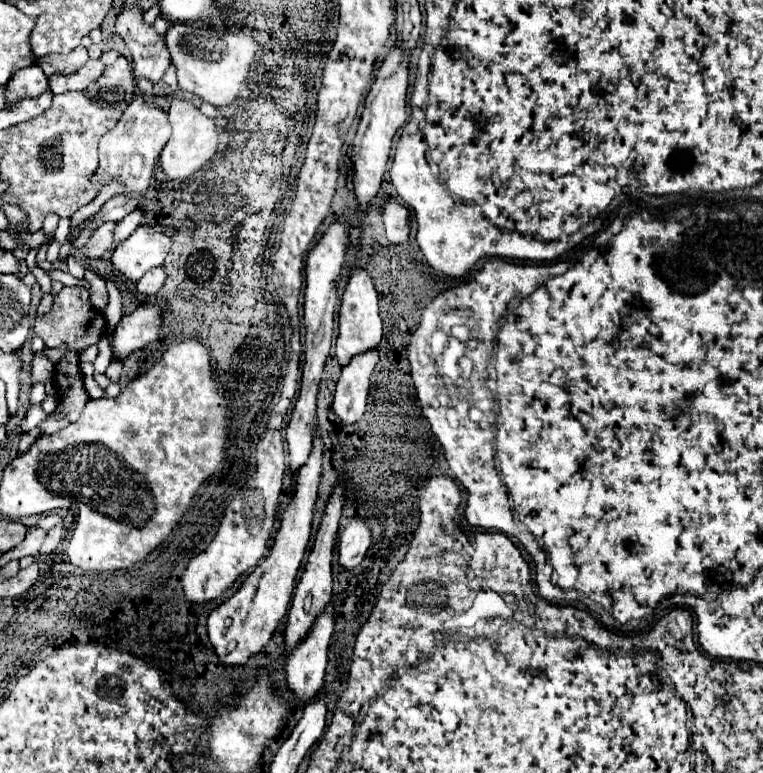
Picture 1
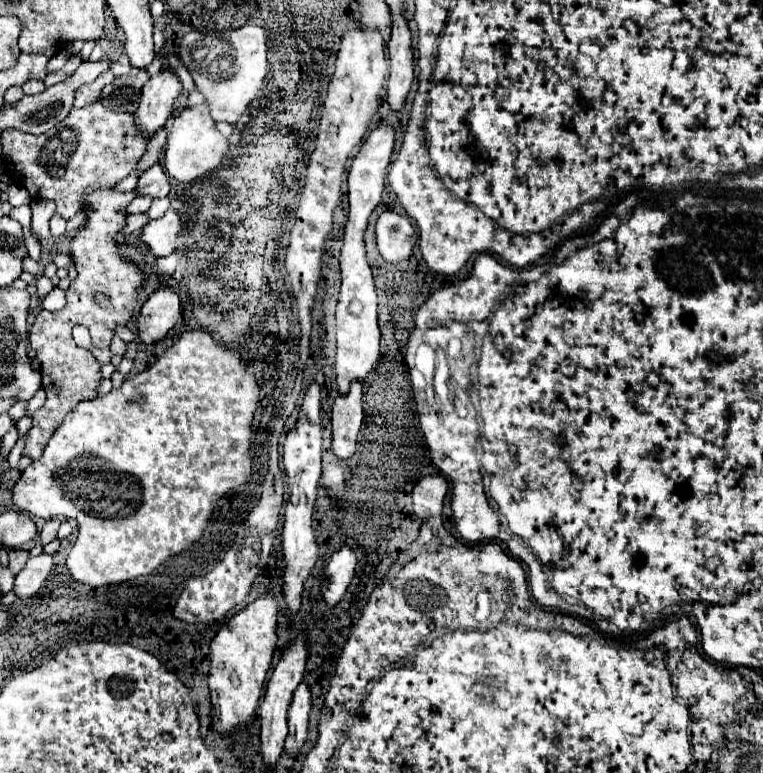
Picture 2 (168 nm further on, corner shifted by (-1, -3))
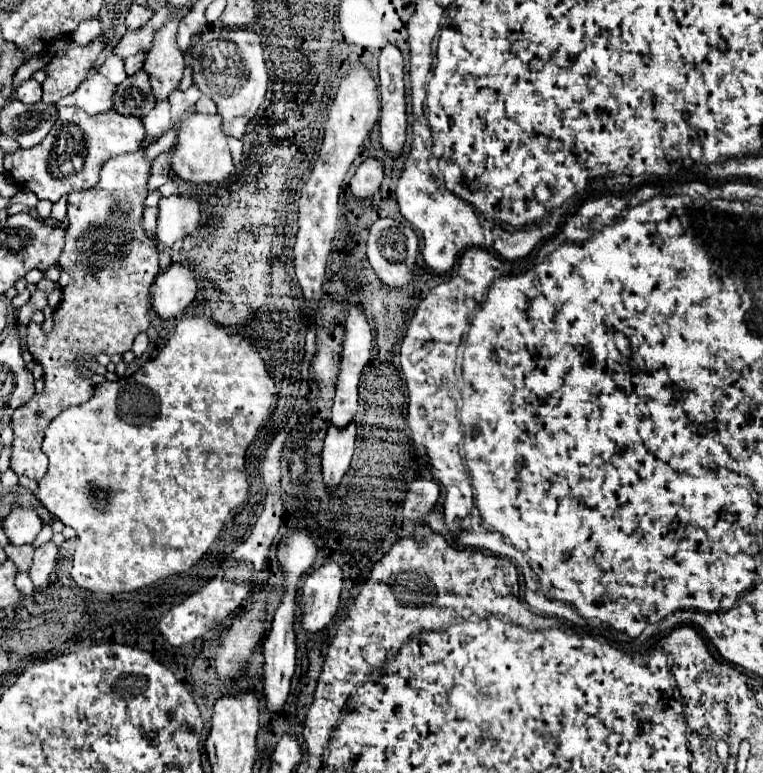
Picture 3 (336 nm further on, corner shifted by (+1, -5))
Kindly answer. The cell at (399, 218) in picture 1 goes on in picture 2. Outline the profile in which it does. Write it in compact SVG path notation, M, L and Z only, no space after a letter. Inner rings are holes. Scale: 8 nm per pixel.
M386 211L376 221L376 245L384 261L398 263L412 255L416 243L416 229L408 217Z

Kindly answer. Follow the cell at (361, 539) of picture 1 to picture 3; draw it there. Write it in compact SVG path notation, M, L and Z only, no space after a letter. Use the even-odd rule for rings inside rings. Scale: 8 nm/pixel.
M328 561L314 573L304 579L302 595L312 597L310 607L304 607L302 613L302 627L310 633L324 629L338 611L340 593L342 593L344 575L338 563Z

